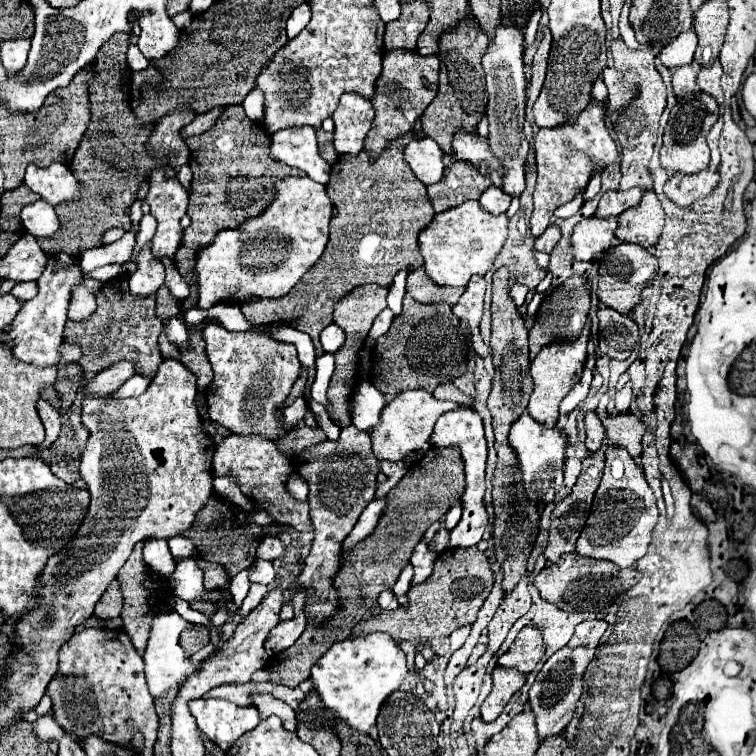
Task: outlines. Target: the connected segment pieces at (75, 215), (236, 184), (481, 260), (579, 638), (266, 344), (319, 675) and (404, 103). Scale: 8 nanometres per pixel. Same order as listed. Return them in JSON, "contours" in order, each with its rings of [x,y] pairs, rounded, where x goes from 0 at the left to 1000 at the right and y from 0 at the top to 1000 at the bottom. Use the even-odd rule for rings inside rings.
{"contours":[[[[172,42],[151,45],[127,71],[124,79],[124,103],[116,106],[119,124],[119,164],[111,175],[111,183],[98,204],[93,217],[95,230],[108,246],[108,257],[103,265],[79,267],[71,272],[79,304],[66,315],[50,315],[50,323],[58,333],[87,333],[103,341],[111,331],[132,325],[132,315],[146,302],[172,304],[172,288],[167,275],[180,265],[183,246],[193,230],[204,222],[217,220],[217,214],[201,209],[193,201],[193,185],[201,169],[180,169],[180,153],[175,153],[172,143],[172,98],[167,82],[167,66]]],[[[299,140],[296,151],[280,172],[265,180],[246,183],[246,190],[251,196],[251,222],[257,230],[249,272],[249,286],[254,296],[243,304],[241,323],[230,339],[235,360],[251,376],[251,392],[246,397],[238,397],[241,413],[262,405],[262,378],[254,368],[259,336],[270,325],[280,323],[283,312],[291,304],[312,304],[325,291],[347,286],[365,262],[362,246],[368,238],[376,238],[381,233],[405,233],[399,225],[384,222],[357,209],[354,172],[349,169],[349,164],[339,164],[336,159],[331,159],[323,151],[320,140]]],[[[619,265],[603,275],[577,283],[553,317],[566,365],[582,378],[611,381],[627,362],[640,365],[651,354],[661,328],[667,325],[667,317],[672,312],[672,295],[673,288],[668,282],[651,286],[638,280],[632,265]]],[[[775,820],[775,823],[770,823],[762,831],[754,849],[746,857],[741,857],[738,862],[733,862],[720,876],[717,886],[712,889],[709,902],[701,913],[698,931],[701,931],[704,942],[709,944],[709,963],[712,963],[712,974],[717,979],[743,968],[751,960],[751,955],[757,952],[759,939],[762,939],[762,929],[770,921],[770,894],[772,894],[780,873],[786,870],[788,857],[791,857],[794,844],[802,836],[802,831],[804,831],[802,820]]],[[[275,429],[270,434],[270,450],[272,468],[283,489],[283,503],[270,516],[278,556],[296,563],[307,574],[339,574],[360,585],[381,574],[373,558],[365,553],[365,545],[384,521],[384,513],[399,489],[392,471],[392,458],[360,450],[354,442],[341,437],[307,442],[291,429]]],[[[492,836],[444,849],[421,878],[415,878],[410,897],[431,937],[442,939],[471,968],[489,968],[505,929],[529,910],[537,892],[537,865],[526,849],[508,836]]],[[[511,66],[505,74],[505,98],[503,106],[497,106],[497,119],[489,130],[497,156],[492,164],[492,172],[484,180],[484,196],[489,206],[500,206],[508,193],[542,175],[548,169],[548,161],[558,153],[563,140],[577,130],[577,111],[579,111],[579,74],[556,74],[553,69],[542,66]]]]}

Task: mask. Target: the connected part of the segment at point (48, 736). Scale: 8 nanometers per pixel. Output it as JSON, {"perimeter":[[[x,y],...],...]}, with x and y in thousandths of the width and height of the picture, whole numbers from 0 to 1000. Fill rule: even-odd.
{"perimeter":[[[61,944],[58,950],[50,950],[45,955],[45,968],[48,968],[48,974],[53,974],[53,979],[63,979],[63,981],[77,979],[82,971],[87,971],[77,958],[69,955],[66,944]]]}

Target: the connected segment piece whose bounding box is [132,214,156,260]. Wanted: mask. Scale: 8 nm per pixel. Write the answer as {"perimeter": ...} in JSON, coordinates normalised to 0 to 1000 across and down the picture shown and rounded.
{"perimeter":[[[193,283],[188,291],[185,291],[185,307],[180,312],[180,328],[177,328],[177,339],[175,344],[180,344],[180,336],[201,317],[206,307],[206,288],[201,288],[201,283]]]}

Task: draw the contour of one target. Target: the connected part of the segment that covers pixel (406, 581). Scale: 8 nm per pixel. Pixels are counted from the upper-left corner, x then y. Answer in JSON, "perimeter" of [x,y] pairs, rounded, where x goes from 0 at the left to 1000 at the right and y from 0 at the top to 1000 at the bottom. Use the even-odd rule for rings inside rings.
{"perimeter":[[[540,746],[540,749],[534,751],[534,757],[529,759],[524,775],[521,775],[521,788],[524,788],[524,794],[529,796],[532,804],[540,804],[540,791],[537,791],[537,786],[540,786],[540,780],[542,780],[545,759],[548,759],[548,751],[545,751],[545,746]]]}

